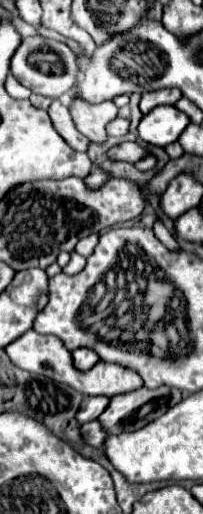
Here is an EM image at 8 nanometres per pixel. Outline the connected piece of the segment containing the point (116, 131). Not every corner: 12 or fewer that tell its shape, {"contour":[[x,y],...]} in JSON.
{"contour":[[118,117],[108,125],[112,137],[128,135],[130,121]]}

